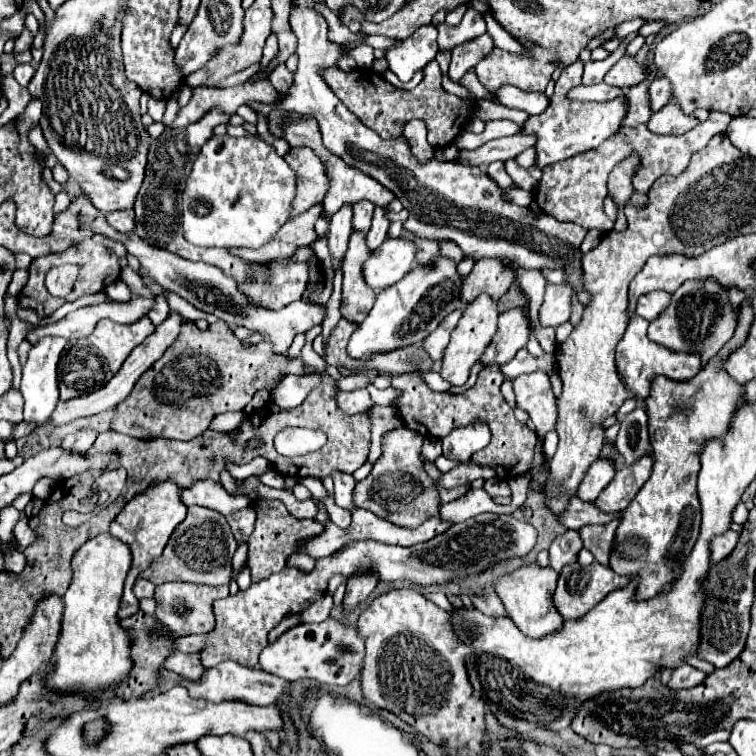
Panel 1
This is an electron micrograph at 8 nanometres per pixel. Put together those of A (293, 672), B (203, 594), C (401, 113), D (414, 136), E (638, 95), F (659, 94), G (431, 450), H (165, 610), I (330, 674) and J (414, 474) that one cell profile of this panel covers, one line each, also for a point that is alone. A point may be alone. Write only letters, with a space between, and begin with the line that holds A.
A I
B H
C
D
E
F
G
J

